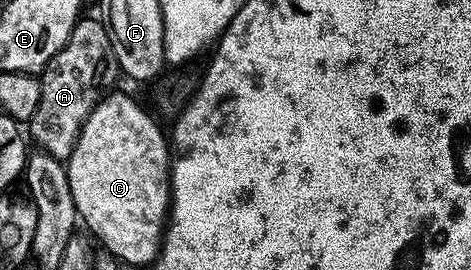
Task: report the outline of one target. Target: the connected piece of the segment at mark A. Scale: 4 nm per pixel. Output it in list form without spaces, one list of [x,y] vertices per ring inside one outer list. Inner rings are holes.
[[[80,18],[65,45],[44,65],[38,76],[41,101],[37,101],[37,113],[33,113],[29,121],[33,143],[35,138],[34,146],[54,159],[70,159],[83,123],[99,100],[104,98],[107,83],[120,78],[120,75],[119,62],[111,53],[106,22]]]

